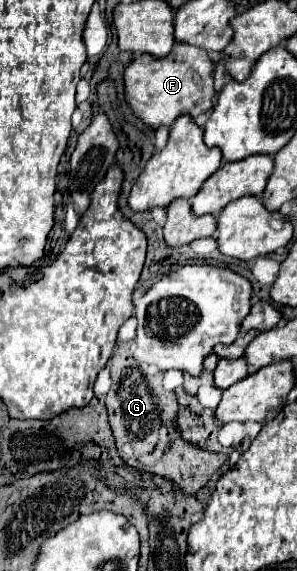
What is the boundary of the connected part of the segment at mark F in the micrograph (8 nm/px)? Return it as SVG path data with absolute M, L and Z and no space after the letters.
M175 44L165 58L141 54L123 72L125 100L135 118L153 130L159 126L171 126L181 114L197 118L213 108L213 72L215 64L209 54L191 44Z

